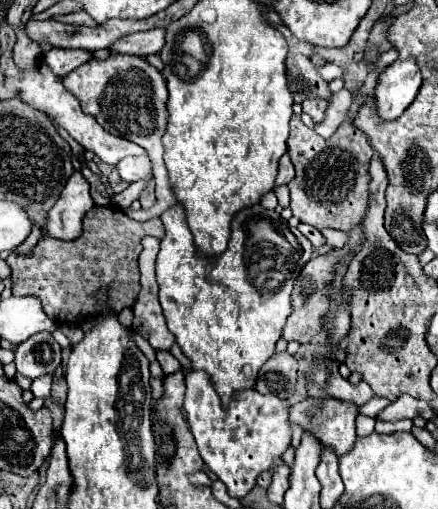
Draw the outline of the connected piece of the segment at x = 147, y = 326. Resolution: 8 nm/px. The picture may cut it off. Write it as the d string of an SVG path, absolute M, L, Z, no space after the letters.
M145 236L143 252L139 256L141 292L133 308L135 312L133 330L141 334L155 350L169 350L175 344L175 336L165 326L165 316L161 314L161 304L157 298L157 282L155 282L157 252L159 252L159 240L153 236Z

